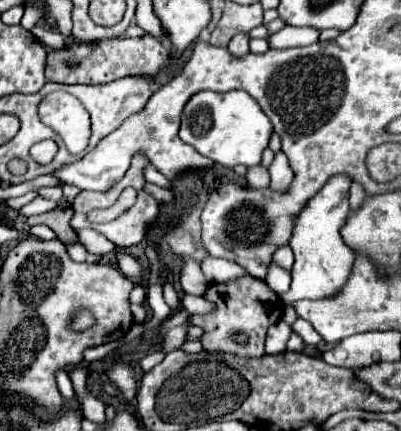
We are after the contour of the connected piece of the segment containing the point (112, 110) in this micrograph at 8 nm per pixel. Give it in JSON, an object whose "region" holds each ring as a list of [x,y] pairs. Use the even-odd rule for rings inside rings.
{"region":[[[130,77],[130,79],[118,79],[114,83],[106,83],[106,85],[60,85],[60,83],[46,83],[44,85],[46,91],[68,91],[72,95],[76,95],[84,107],[90,111],[92,117],[92,139],[86,151],[92,151],[94,145],[98,145],[98,141],[102,141],[102,137],[106,137],[108,133],[112,133],[114,129],[120,127],[120,123],[132,115],[138,113],[140,109],[144,109],[146,101],[152,95],[152,79],[144,79],[144,77]]]}

